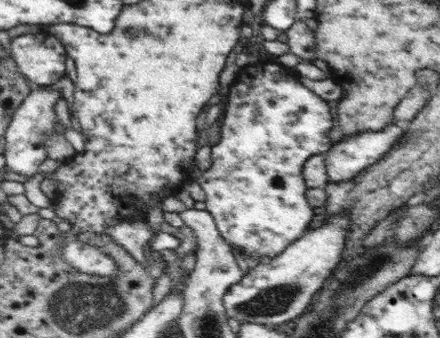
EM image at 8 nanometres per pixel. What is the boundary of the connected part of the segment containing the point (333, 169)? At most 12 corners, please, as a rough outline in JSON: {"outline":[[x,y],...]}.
{"outline":[[405,125],[361,132],[325,153],[328,183],[357,176],[398,143]]}

